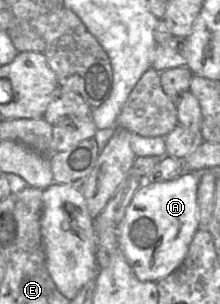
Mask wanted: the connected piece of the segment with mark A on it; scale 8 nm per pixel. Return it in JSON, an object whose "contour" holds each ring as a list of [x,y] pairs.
{"contour":[[[184,171],[172,180],[142,185],[135,192],[117,228],[117,239],[119,247],[138,280],[158,282],[174,272],[186,258],[193,237],[199,230],[197,204],[199,182],[199,173]]]}

